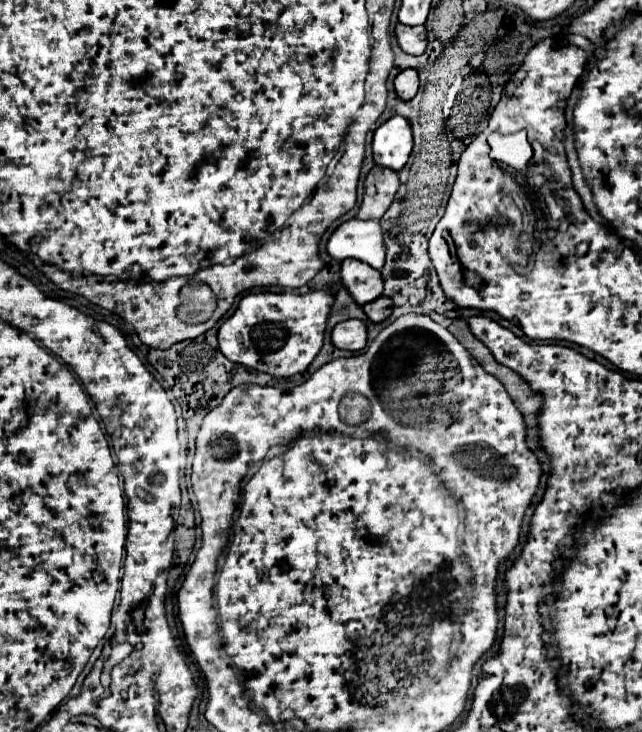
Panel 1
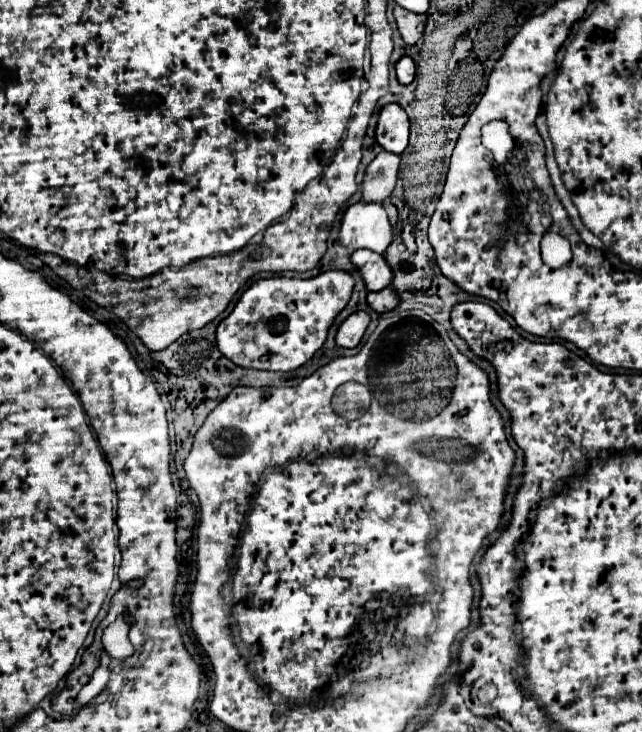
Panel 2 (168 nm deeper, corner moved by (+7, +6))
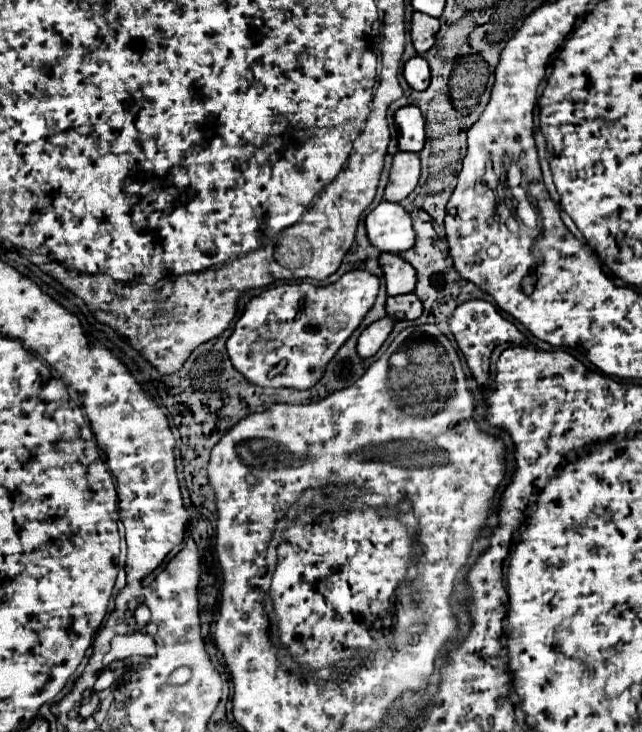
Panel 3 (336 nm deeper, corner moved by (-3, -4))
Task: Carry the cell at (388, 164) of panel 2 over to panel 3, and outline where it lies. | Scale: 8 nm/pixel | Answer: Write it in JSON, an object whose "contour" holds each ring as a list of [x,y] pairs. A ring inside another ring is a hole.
{"contour":[[[398,151],[390,169],[390,183],[386,185],[384,199],[398,203],[408,197],[420,179],[420,155],[410,151]]]}

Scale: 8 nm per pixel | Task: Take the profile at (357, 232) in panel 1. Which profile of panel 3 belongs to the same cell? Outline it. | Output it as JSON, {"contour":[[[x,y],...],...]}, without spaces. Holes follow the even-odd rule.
{"contour":[[[382,201],[366,217],[366,231],[370,243],[380,251],[402,253],[416,241],[410,213],[400,203]]]}

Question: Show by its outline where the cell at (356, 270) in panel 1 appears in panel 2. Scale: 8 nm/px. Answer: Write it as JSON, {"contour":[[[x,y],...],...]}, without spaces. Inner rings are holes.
{"contour":[[[358,249],[350,255],[354,267],[358,269],[358,273],[364,279],[364,285],[368,291],[382,291],[384,287],[390,285],[392,281],[392,271],[386,265],[384,257],[368,251],[368,249]]]}

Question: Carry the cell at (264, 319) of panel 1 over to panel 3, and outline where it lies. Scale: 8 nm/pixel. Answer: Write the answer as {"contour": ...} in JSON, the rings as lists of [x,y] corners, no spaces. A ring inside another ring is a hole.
{"contour":[[[354,269],[326,287],[286,283],[262,291],[248,301],[226,341],[226,351],[234,369],[240,371],[248,383],[260,387],[290,387],[298,391],[314,387],[318,379],[322,379],[330,359],[372,309],[378,289],[380,279],[376,275],[364,269]],[[282,361],[288,361],[286,371],[290,371],[290,377],[268,377],[268,373]]]}

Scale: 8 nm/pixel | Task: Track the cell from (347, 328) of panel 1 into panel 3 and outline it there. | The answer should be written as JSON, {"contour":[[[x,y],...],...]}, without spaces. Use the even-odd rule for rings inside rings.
{"contour":[[[390,317],[378,319],[374,321],[370,327],[366,327],[358,339],[358,355],[360,357],[372,357],[378,353],[378,349],[382,347],[382,343],[386,341],[386,337],[390,335],[394,327],[394,321]]]}

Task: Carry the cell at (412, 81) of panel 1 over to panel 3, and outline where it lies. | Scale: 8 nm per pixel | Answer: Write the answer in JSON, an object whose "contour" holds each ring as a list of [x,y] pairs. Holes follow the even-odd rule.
{"contour":[[[412,57],[406,65],[404,65],[404,77],[408,81],[408,85],[416,91],[424,91],[430,83],[430,67],[426,63],[424,57]]]}

